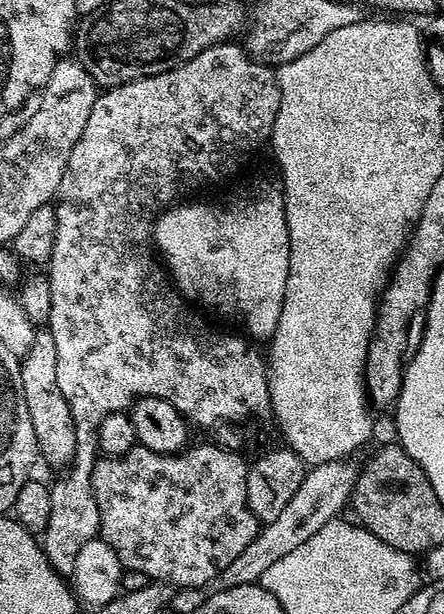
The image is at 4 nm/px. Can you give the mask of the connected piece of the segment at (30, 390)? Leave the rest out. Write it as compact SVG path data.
M33 353L23 356L20 364L22 397L26 397L26 413L30 413L30 425L34 425L39 458L60 469L71 460L72 451L76 448L76 426L62 397L62 389L58 389L58 365L55 358L48 354L39 359L38 355Z

